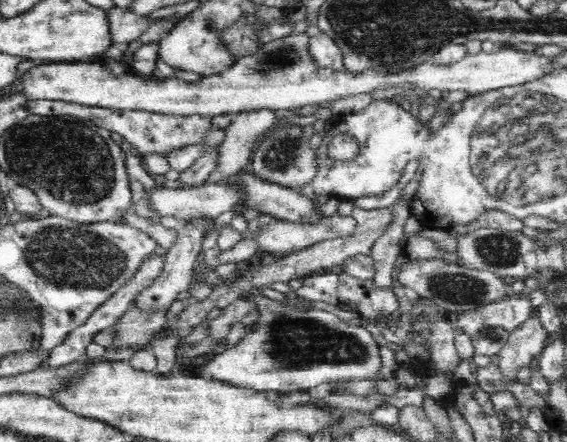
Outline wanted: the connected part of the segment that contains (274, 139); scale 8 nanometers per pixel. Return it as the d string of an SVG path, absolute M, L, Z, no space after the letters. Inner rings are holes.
M289 124L279 129L272 129L260 139L249 170L261 179L299 191L301 187L311 183L319 171L317 150L311 147L311 136L309 130L301 125Z

